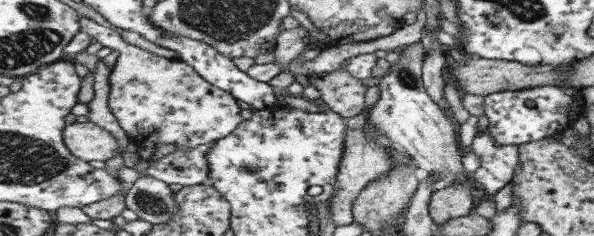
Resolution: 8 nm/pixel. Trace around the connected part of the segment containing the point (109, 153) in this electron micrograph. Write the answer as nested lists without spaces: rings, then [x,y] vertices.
[[[75,122],[64,131],[66,144],[79,158],[85,161],[108,162],[122,154],[120,139],[111,130],[97,122]]]

